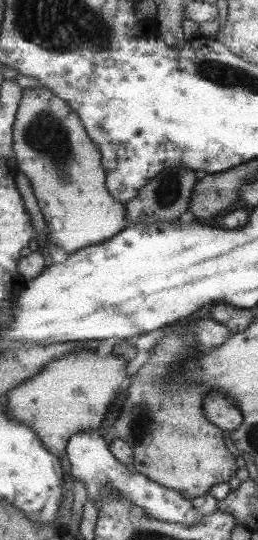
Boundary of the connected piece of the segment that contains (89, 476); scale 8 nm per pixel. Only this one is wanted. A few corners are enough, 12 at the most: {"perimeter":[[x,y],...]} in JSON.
{"perimeter":[[98,430],[67,447],[72,477],[101,508],[101,493],[152,519],[193,524],[186,497],[123,466]]}

